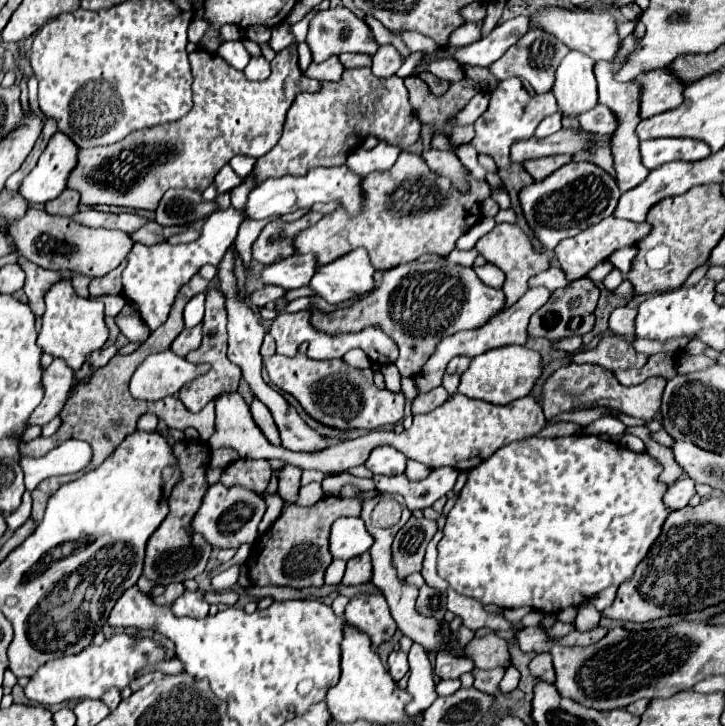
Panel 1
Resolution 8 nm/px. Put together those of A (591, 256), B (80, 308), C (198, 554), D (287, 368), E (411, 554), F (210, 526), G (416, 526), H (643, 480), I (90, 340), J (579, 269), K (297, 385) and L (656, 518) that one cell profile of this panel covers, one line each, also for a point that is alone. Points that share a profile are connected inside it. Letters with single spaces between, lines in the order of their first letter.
A J
B I
C
D K
E G
F
H L

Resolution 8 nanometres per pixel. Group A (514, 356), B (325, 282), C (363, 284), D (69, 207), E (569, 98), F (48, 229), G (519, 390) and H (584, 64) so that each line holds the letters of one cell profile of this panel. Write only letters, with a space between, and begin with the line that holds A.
A G
B C
D
E H
F

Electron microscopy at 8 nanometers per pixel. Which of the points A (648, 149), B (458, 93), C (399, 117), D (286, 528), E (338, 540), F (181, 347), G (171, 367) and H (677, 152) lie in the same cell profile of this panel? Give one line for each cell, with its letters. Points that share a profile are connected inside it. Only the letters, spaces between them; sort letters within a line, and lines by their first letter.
A H
B
C
D
E
F
G

